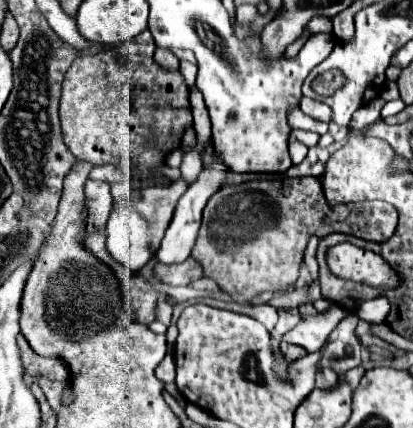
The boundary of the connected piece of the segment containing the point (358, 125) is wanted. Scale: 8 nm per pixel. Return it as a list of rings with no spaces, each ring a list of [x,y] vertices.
[[[375,97],[373,103],[367,103],[365,107],[361,107],[359,111],[353,113],[353,119],[351,119],[351,127],[349,129],[363,129],[365,125],[377,121],[379,113],[381,113],[381,107],[385,105],[385,101],[381,97]]]

